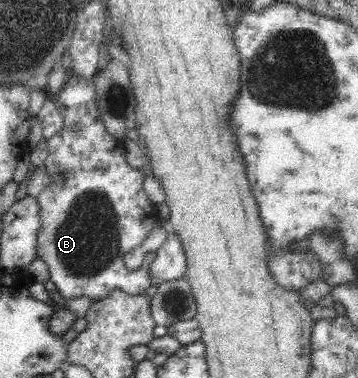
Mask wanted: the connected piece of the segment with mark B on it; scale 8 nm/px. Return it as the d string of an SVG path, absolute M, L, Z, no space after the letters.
M71 75L66 84L62 87L61 92L58 94L57 105L58 110L61 112L61 117L63 118L63 127L60 131L57 131L53 137L47 140L47 157L44 161L43 168L45 172L49 174L49 185L41 191L41 193L36 197L37 204L39 204L39 216L40 216L40 229L37 231L37 239L35 241L35 257L43 259L47 264L50 278L55 284L55 289L65 299L75 299L78 297L87 297L93 302L98 302L99 300L105 299L115 288L120 289L122 292L128 293L129 295L143 295L147 288L149 287L149 265L151 265L156 252L149 252L144 256L142 264L136 269L130 271L125 266L123 262L123 257L125 253L140 247L143 241L147 239L150 231L154 230L156 227L156 222L158 221L158 212L156 211L156 205L149 201L148 195L144 190L144 178L140 170L133 169L123 153L122 142L113 138L109 133L105 132L105 126L103 126L103 120L99 118L99 112L97 112L97 106L95 106L95 100L93 100L94 94L94 84L91 80L86 78L75 77Z

